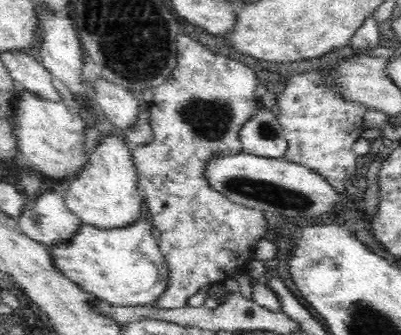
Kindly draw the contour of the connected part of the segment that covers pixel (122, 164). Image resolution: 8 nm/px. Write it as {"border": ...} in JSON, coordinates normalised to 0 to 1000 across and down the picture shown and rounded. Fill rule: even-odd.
{"border":[[[279,397],[254,400],[237,445],[222,451],[217,490],[180,528],[162,594],[170,624],[207,666],[247,684],[294,684],[334,672],[354,654],[357,594],[344,570],[344,522],[329,454],[309,412]]]}

